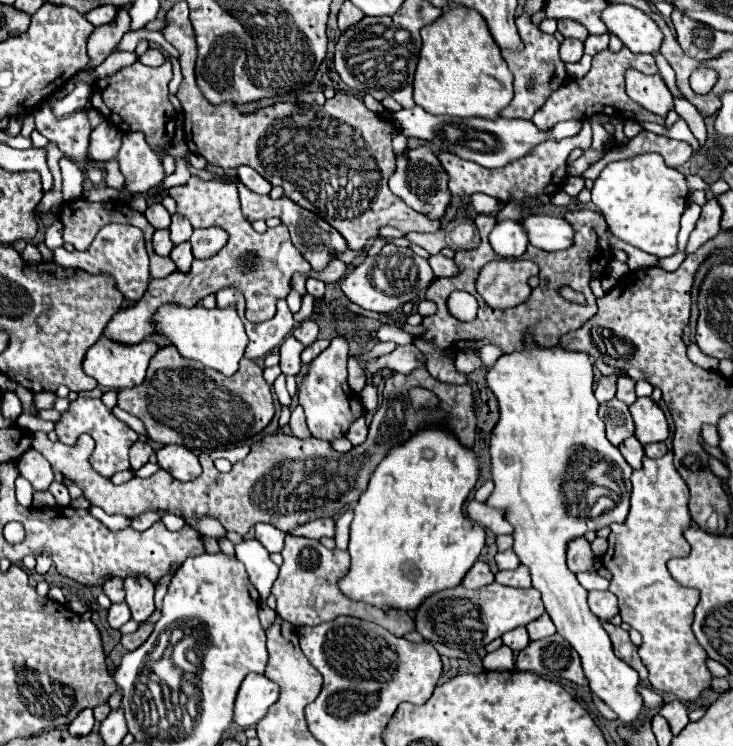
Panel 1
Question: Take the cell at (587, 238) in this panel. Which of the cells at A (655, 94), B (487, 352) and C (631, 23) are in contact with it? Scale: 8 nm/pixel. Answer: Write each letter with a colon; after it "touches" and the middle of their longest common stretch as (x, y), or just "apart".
A: apart
B: touches (495, 344)
C: apart

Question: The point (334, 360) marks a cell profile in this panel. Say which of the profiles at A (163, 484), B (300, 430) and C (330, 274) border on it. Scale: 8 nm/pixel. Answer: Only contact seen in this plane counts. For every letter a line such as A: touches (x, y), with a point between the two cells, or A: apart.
A: touches (321, 439)
B: touches (305, 420)
C: apart

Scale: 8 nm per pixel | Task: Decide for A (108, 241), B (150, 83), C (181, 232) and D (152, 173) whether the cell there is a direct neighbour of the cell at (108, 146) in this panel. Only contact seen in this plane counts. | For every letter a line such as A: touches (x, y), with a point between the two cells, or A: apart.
A: apart
B: touches (113, 126)
C: apart
D: touches (120, 146)

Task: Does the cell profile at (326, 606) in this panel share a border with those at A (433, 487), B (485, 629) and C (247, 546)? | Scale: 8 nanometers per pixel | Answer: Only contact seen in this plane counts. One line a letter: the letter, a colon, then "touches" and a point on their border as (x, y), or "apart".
A: touches (362, 600)
B: touches (413, 620)
C: touches (274, 580)

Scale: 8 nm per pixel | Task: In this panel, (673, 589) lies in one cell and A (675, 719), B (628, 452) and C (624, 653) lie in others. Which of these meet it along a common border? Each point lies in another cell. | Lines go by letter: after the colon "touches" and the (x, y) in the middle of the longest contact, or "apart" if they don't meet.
A: touches (682, 701)
B: touches (641, 464)
C: touches (642, 663)

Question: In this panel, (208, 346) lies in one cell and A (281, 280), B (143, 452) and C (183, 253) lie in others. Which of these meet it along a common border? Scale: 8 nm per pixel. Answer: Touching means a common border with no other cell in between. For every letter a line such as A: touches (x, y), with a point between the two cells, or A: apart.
A: touches (169, 303)
B: apart
C: apart

